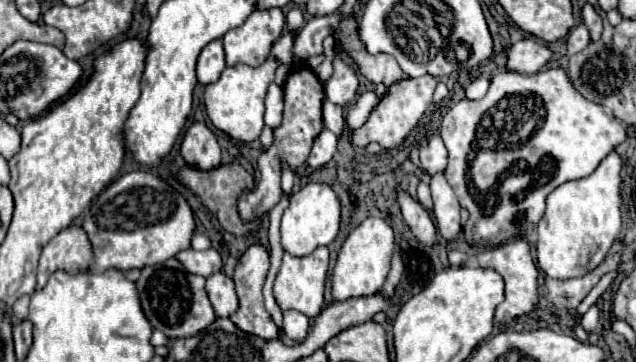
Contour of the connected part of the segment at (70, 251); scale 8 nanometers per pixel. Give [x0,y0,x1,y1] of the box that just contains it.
[37,226,93,290]

